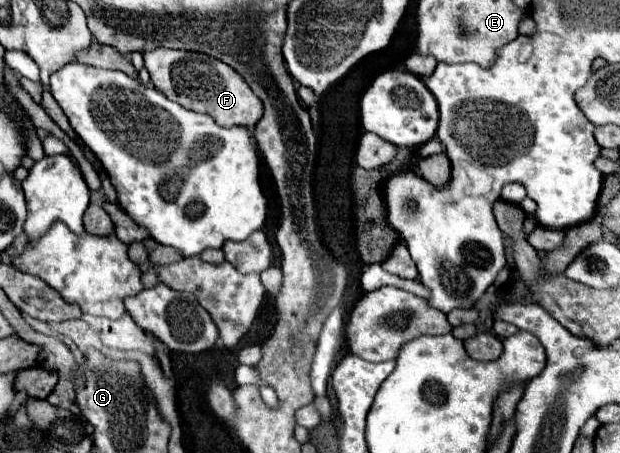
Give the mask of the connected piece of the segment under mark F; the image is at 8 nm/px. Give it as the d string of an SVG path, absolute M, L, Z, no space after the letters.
M157 47L153 51L145 51L143 59L155 89L159 89L165 97L173 99L185 109L193 109L197 113L205 113L213 117L213 121L221 127L237 125L237 127L253 129L263 115L263 103L249 89L245 79L233 67L225 65L223 61L211 55Z

